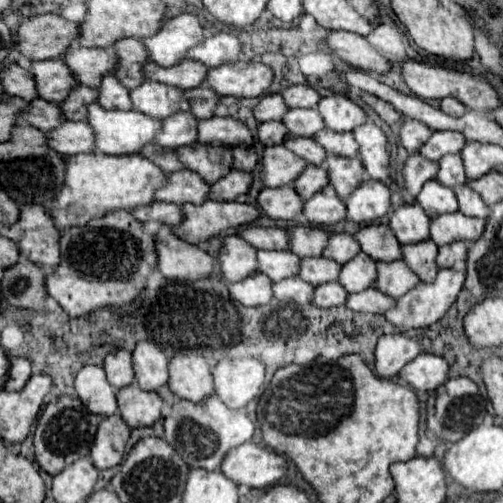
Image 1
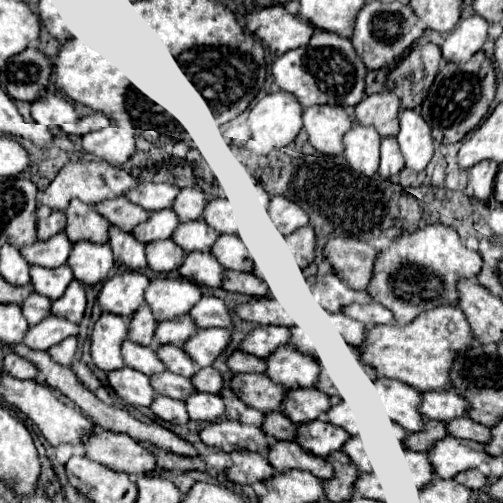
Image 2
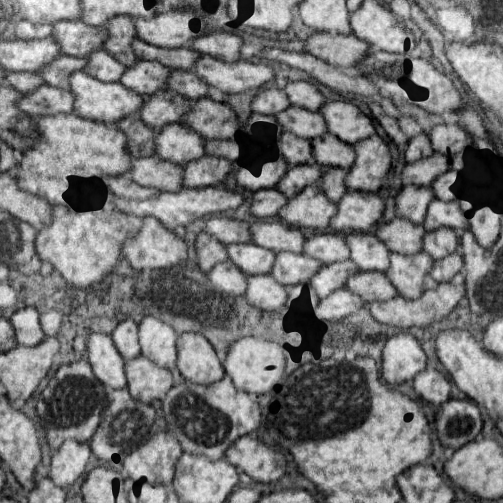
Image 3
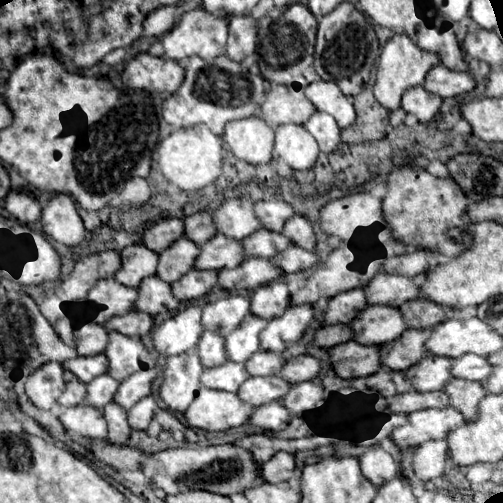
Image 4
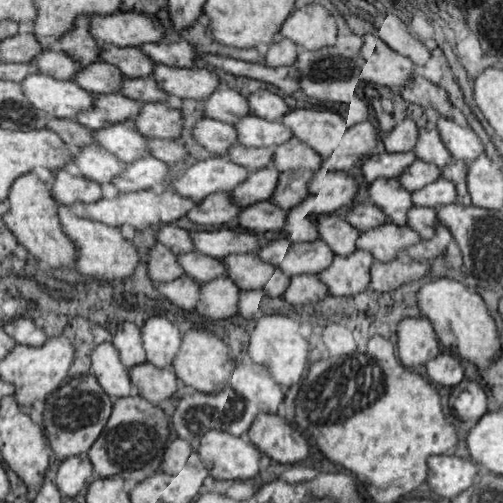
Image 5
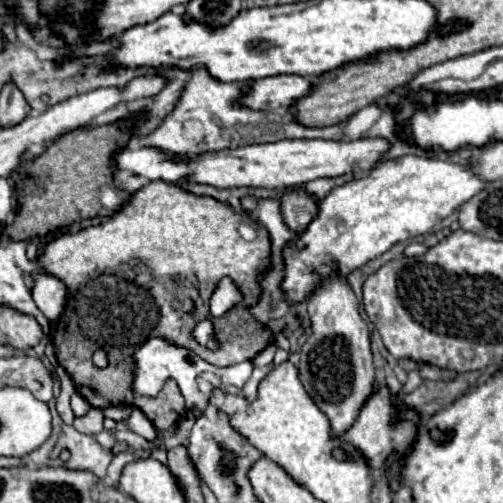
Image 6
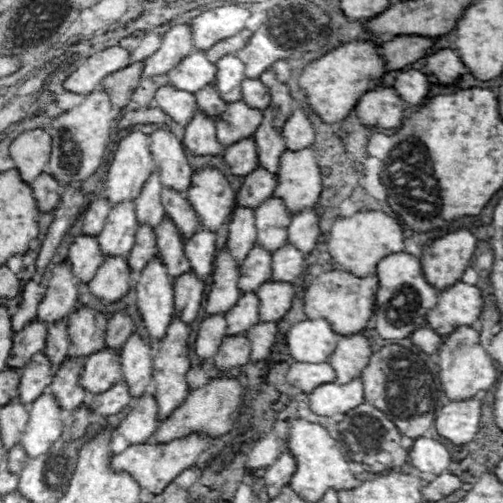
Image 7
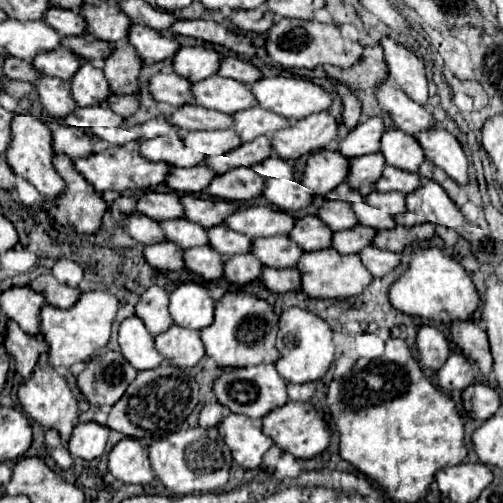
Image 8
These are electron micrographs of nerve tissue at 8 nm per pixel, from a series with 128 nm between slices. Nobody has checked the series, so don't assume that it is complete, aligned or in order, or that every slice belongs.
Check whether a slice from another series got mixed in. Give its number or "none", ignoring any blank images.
6

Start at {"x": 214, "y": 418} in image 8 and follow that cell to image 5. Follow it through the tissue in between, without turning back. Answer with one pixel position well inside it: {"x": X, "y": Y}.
{"x": 178, "y": 454}

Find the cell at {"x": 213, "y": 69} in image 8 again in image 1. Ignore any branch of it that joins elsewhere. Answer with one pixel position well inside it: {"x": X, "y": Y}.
{"x": 273, "y": 107}

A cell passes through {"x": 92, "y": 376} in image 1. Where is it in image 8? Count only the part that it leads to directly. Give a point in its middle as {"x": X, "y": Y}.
{"x": 137, "y": 346}

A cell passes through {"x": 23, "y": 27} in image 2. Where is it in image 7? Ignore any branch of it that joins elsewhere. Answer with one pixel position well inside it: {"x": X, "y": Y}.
{"x": 490, "y": 33}

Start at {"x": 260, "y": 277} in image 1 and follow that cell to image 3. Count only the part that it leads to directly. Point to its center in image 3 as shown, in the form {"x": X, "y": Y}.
{"x": 228, "y": 278}

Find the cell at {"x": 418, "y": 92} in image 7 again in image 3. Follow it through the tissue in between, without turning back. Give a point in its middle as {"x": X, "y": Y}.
{"x": 432, "y": 387}

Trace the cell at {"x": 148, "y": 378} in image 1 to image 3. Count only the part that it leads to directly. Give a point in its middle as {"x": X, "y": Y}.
{"x": 158, "y": 340}

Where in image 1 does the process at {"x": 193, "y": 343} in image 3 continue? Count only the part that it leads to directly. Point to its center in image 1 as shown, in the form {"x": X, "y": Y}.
{"x": 190, "y": 378}

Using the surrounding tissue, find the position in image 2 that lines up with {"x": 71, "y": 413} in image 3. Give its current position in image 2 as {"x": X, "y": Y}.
{"x": 451, "y": 90}

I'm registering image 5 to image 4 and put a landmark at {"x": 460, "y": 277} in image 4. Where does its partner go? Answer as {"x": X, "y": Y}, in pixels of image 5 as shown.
{"x": 53, "y": 161}

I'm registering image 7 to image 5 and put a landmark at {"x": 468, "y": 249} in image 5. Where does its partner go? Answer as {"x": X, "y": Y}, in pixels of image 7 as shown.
{"x": 298, "y": 47}

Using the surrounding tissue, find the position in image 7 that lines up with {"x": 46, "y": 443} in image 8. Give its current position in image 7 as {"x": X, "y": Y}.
{"x": 428, "y": 495}

